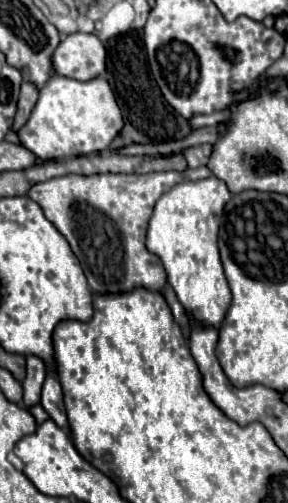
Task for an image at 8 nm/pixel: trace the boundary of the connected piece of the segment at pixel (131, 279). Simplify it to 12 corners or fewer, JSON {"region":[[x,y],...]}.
{"region":[[207,167],[29,189],[93,293],[163,291],[155,201]]}

